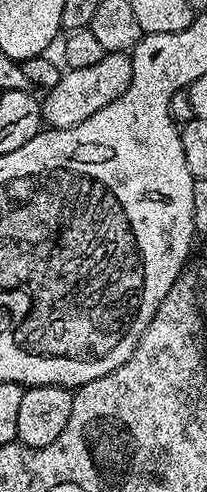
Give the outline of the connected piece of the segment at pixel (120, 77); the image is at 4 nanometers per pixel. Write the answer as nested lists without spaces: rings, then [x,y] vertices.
[[[108,51],[95,65],[89,68],[64,70],[59,76],[57,85],[53,85],[46,92],[47,99],[42,100],[43,122],[48,128],[72,127],[81,125],[85,117],[93,117],[97,109],[105,109],[125,89],[129,89],[133,77],[133,65],[130,54],[121,51]]]

